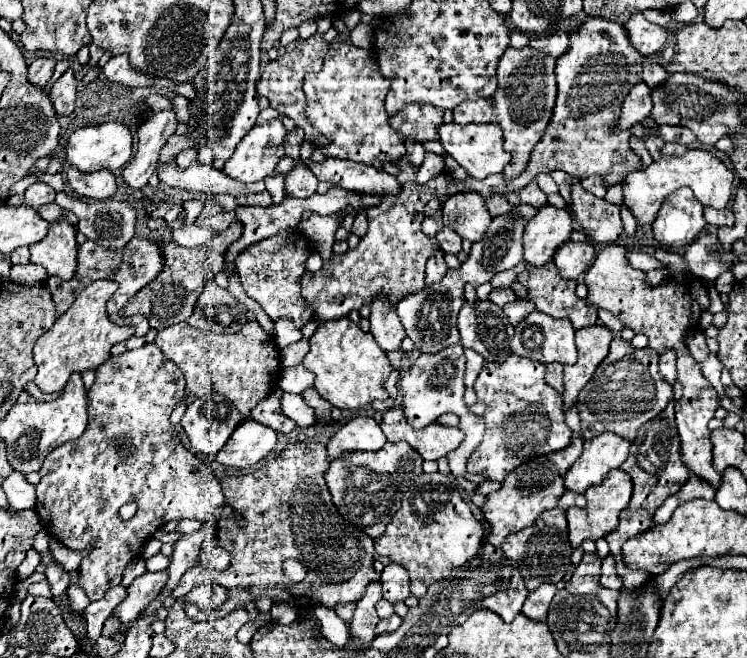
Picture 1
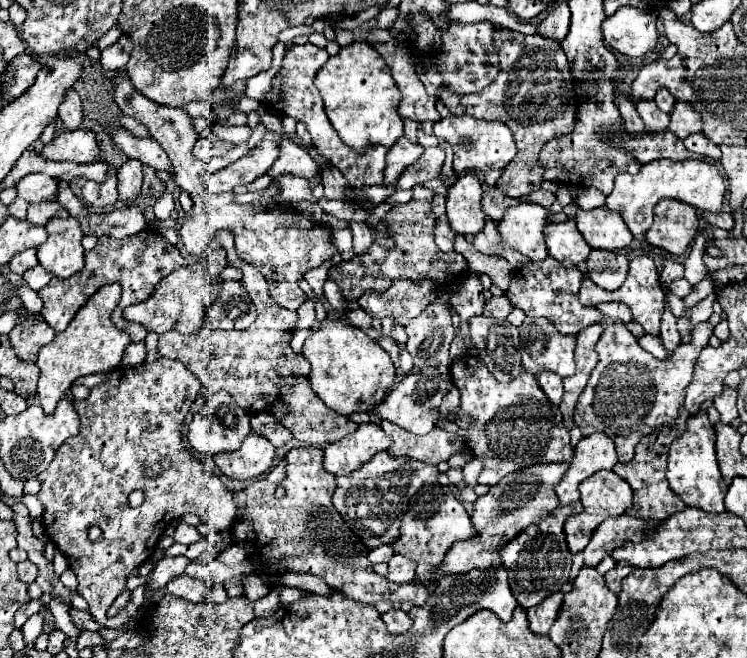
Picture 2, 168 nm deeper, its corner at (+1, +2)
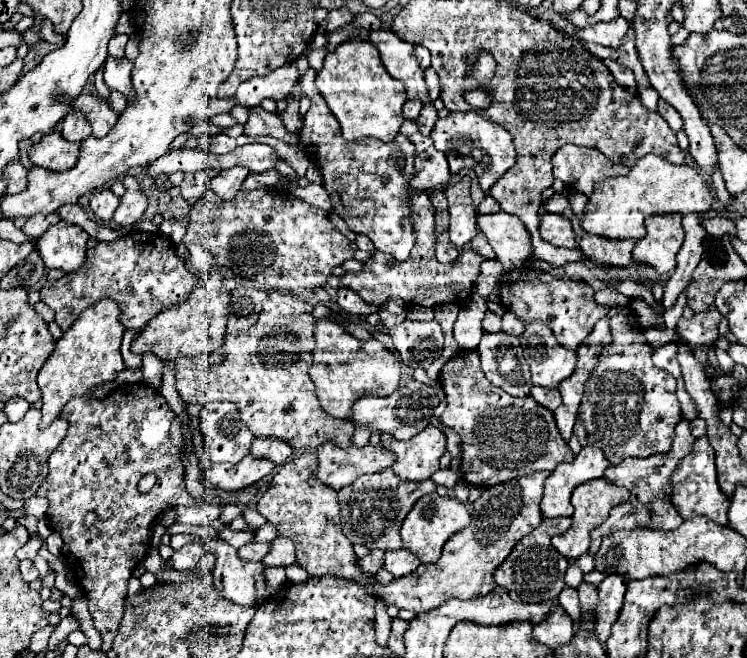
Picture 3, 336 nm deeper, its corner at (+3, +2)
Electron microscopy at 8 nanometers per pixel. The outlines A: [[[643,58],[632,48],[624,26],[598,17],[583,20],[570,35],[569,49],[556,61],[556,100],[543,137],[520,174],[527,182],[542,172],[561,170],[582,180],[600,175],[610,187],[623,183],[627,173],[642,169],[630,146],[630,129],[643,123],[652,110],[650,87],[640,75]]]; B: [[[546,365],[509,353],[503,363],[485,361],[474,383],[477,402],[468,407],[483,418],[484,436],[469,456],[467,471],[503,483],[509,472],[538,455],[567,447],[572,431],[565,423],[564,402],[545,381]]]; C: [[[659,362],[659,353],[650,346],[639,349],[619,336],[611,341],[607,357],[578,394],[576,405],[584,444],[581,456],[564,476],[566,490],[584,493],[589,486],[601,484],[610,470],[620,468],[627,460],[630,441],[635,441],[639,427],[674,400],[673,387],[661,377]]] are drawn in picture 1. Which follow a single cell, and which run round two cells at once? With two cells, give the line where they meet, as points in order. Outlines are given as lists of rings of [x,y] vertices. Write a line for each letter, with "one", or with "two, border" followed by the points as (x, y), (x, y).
A: two, border (641, 81), (626, 94), (620, 105), (617, 121), (609, 130), (629, 130)
B: one
C: two, border (584, 440), (604, 431), (612, 431), (629, 441)

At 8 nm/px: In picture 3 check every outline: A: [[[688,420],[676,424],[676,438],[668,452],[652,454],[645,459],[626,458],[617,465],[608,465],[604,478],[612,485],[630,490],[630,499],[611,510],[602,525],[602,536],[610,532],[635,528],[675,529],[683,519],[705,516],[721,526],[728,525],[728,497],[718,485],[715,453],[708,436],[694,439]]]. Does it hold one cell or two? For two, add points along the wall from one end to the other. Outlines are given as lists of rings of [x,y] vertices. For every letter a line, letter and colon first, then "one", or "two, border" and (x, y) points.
A: two, border (694, 439), (688, 453), (671, 471), (669, 477), (671, 504), (683, 518)

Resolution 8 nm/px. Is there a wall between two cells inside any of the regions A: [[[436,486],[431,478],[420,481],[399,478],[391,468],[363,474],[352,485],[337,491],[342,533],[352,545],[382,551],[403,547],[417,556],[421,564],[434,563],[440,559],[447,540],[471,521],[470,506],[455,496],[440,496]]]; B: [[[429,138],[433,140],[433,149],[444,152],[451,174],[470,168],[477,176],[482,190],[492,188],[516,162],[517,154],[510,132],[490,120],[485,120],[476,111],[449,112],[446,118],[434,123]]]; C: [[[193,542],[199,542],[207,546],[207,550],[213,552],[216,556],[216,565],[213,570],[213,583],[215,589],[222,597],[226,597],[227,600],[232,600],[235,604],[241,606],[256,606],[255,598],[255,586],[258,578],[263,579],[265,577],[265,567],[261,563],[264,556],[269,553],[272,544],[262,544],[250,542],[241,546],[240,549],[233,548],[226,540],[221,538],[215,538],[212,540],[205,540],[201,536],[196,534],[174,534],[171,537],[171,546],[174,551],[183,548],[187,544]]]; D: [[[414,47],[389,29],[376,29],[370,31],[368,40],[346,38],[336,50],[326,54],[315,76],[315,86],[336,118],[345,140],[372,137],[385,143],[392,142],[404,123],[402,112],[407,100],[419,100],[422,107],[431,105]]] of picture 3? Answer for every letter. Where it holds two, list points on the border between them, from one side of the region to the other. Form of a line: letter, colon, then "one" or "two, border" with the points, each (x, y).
A: two, border (435, 492), (432, 491), (422, 495), (403, 518), (398, 530), (403, 546)
B: one
C: two, border (237, 549), (236, 552), (240, 558), (260, 562)
D: two, border (368, 39), (377, 49), (383, 67), (404, 86), (407, 99)

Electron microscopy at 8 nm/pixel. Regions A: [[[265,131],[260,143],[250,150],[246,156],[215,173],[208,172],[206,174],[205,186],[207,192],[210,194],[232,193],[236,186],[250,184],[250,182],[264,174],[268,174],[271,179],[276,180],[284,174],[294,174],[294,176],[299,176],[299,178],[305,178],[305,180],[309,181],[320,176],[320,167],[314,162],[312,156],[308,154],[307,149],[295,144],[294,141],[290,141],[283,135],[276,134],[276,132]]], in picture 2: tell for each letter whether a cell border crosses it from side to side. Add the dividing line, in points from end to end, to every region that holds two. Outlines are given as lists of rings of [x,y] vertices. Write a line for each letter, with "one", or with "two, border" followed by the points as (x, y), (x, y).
A: two, border (283, 136), (277, 144), (278, 152), (276, 159), (266, 170), (267, 173)

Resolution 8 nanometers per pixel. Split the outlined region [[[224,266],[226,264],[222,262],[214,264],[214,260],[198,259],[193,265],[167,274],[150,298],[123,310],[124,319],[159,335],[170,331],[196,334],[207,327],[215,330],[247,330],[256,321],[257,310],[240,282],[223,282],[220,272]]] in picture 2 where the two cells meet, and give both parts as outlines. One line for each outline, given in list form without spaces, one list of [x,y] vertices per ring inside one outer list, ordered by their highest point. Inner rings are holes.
[[[198,259],[193,265],[167,274],[150,298],[123,310],[124,319],[129,323],[140,324],[147,332],[159,335],[170,331],[188,335],[207,329],[208,311],[219,297],[219,285],[223,282],[220,272],[224,270],[224,266],[226,264],[222,262],[214,264],[214,260]]]
[[[240,282],[219,285],[219,297],[210,305],[207,327],[215,330],[247,330],[257,318],[257,310]]]

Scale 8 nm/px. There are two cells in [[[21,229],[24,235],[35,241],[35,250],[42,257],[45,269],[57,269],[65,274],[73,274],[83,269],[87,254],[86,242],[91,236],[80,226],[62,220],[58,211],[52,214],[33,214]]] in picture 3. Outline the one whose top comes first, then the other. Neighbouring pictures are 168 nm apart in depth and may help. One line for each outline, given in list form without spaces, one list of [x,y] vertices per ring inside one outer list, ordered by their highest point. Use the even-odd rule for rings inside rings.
[[[52,212],[52,214],[33,214],[28,218],[26,224],[24,224],[22,233],[33,240],[40,237],[43,232],[48,230],[51,224],[56,224],[60,222],[61,216],[57,212]]]
[[[60,220],[51,224],[46,232],[35,239],[35,250],[45,264],[45,269],[61,270],[73,274],[83,269],[86,260],[86,242],[90,238],[80,226]]]

